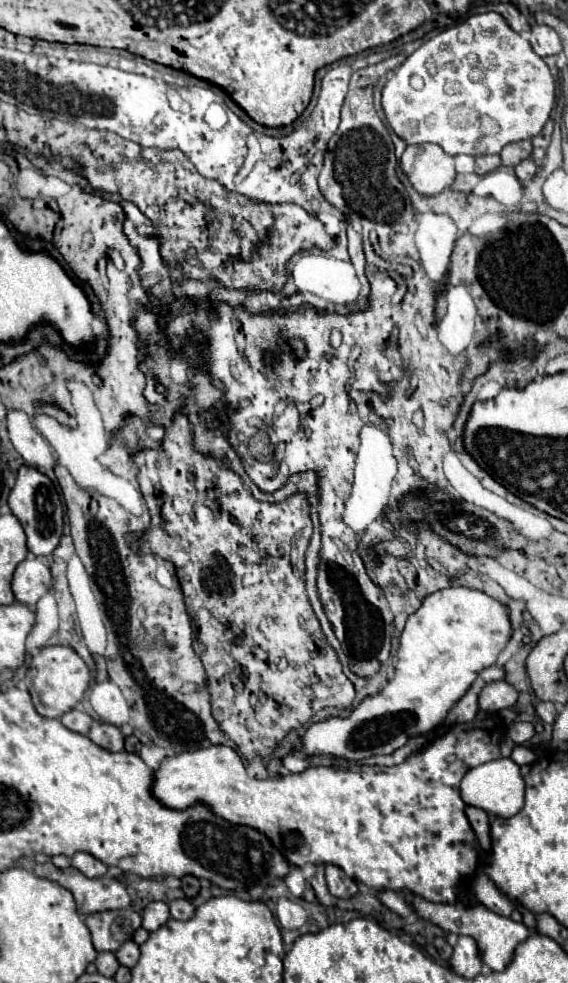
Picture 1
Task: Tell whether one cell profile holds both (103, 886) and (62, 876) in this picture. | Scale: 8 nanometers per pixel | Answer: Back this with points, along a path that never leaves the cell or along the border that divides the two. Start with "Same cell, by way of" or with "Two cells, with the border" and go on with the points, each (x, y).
Same cell, by way of (82, 885)

